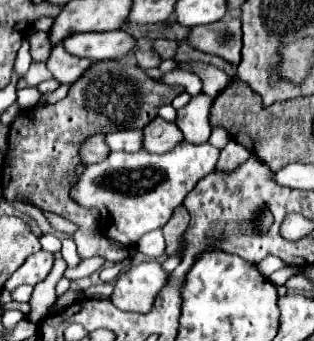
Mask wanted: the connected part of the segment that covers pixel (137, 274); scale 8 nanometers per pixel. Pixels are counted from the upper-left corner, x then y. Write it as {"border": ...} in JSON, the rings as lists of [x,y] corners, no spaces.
{"border":[[[150,260],[136,264],[118,276],[112,304],[124,312],[148,312],[168,280],[170,272],[166,272],[160,262]]]}

